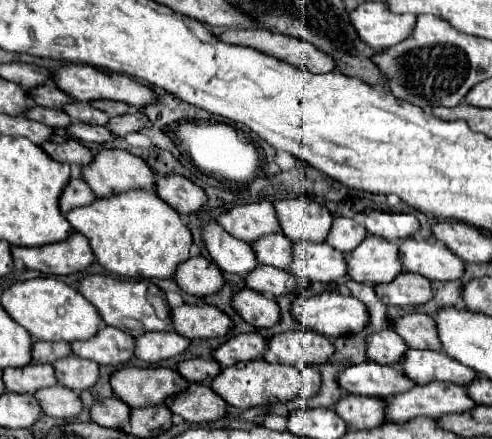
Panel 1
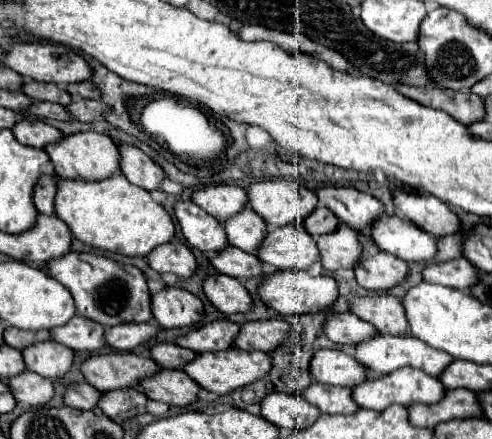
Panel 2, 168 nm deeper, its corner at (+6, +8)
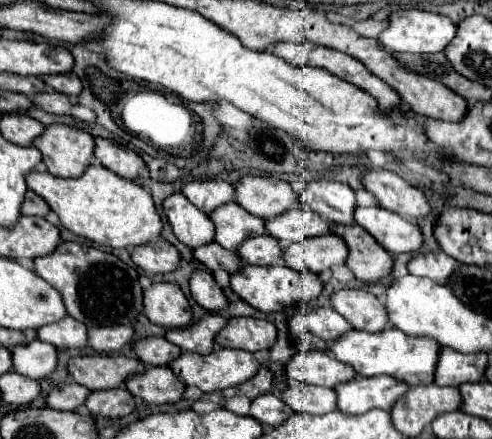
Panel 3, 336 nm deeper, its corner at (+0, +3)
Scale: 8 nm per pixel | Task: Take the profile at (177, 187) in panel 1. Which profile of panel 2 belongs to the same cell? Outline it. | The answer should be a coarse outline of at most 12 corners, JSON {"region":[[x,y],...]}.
{"region":[[117,144],[119,170],[149,192],[165,174],[143,150]]}

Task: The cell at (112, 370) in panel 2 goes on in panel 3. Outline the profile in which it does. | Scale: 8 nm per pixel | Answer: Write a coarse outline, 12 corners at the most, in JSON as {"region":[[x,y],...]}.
{"region":[[125,355],[73,357],[69,373],[89,391],[123,387],[145,367]]}

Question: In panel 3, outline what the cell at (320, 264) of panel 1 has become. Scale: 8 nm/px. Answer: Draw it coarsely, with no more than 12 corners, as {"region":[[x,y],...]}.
{"region":[[271,235],[247,239],[237,255],[249,265],[283,265]]}

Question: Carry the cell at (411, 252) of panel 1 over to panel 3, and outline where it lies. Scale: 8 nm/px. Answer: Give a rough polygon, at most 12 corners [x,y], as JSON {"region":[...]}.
{"region":[[383,207],[355,223],[393,255],[419,253],[421,229]]}

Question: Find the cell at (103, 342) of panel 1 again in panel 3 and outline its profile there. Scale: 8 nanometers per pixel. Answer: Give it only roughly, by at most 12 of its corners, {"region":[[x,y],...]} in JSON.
{"region":[[73,317],[41,327],[39,341],[87,347],[87,327]]}

